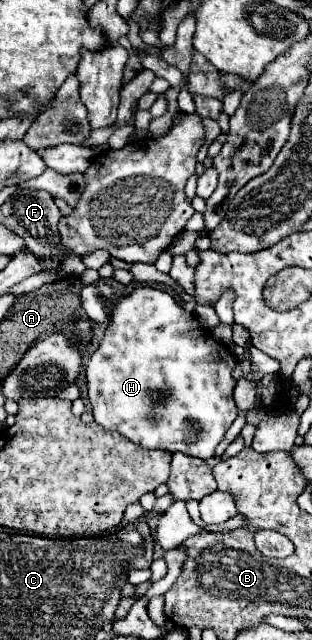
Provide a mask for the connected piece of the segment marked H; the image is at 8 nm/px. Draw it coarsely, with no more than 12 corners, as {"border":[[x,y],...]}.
{"border":[[159,289],[111,307],[95,423],[215,455],[231,349]]}

